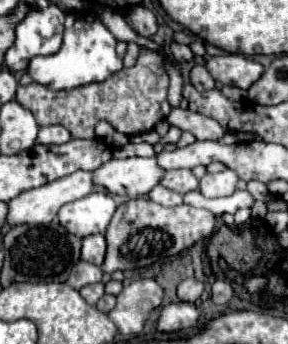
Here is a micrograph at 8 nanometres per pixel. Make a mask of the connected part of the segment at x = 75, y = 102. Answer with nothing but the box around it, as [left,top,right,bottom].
[16,49,170,139]

